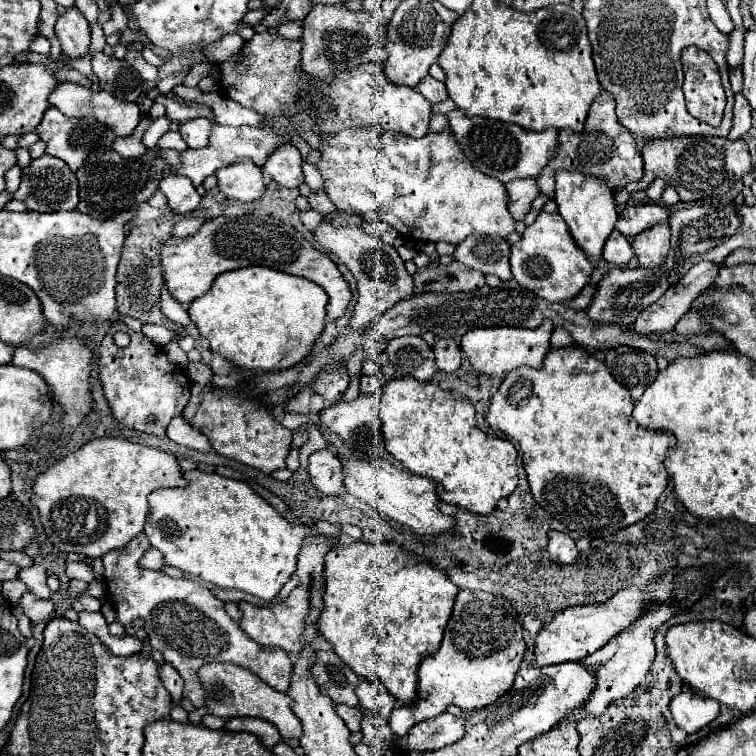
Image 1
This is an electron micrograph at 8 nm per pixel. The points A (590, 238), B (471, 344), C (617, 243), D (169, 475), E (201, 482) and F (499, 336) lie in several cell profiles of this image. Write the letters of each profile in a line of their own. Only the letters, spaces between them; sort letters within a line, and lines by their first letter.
A
B F
C
D
E

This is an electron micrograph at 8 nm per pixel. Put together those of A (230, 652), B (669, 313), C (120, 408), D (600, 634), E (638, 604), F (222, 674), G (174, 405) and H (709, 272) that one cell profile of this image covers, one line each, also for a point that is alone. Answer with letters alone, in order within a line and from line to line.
A
B H
C G
D E
F

